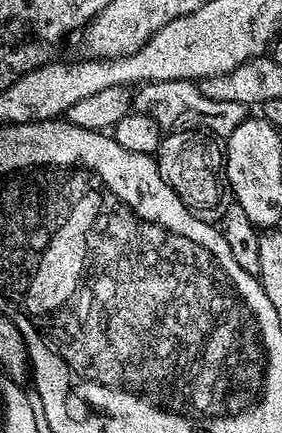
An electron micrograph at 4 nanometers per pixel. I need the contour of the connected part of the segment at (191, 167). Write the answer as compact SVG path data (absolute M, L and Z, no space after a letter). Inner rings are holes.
M176 130L163 137L156 155L160 176L180 196L180 200L200 220L221 223L226 209L232 204L232 195L223 147L217 137L204 130Z

